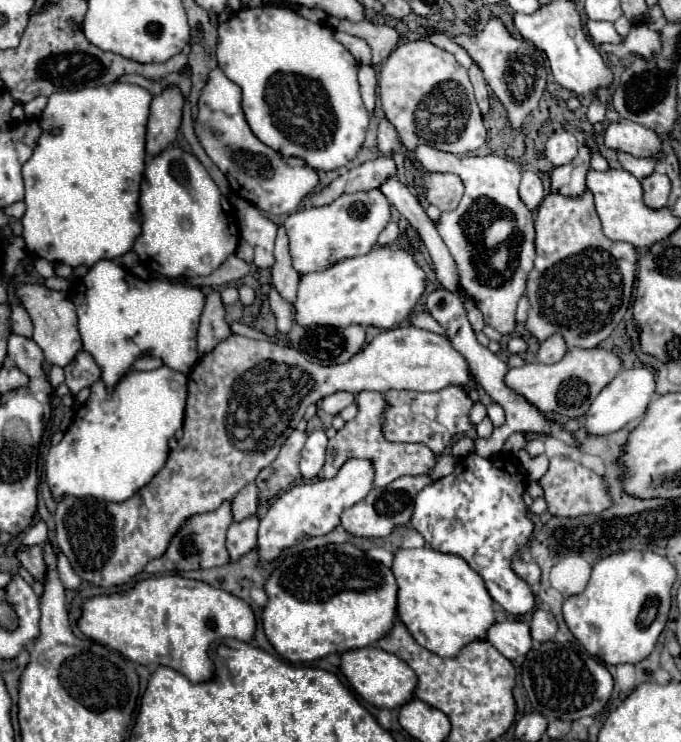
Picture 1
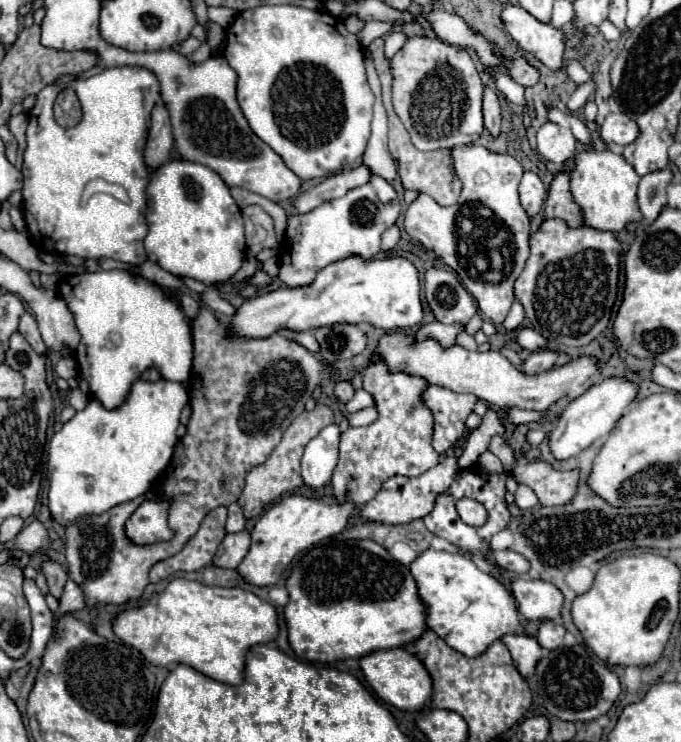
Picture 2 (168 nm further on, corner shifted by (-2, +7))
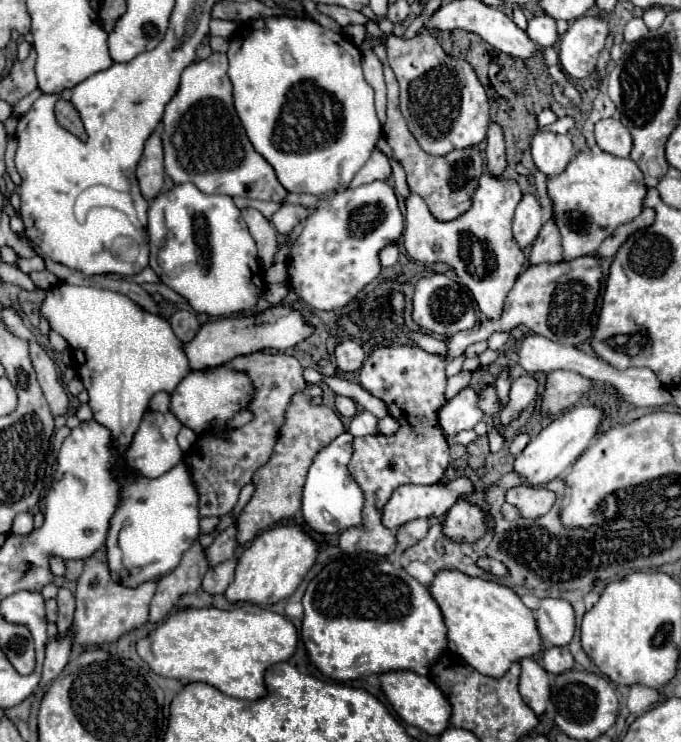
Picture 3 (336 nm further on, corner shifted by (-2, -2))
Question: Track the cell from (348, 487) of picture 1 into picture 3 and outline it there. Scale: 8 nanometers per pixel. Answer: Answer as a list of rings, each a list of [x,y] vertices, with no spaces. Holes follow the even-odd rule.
[[[277,525],[273,529],[263,531],[259,537],[251,541],[251,545],[239,557],[235,569],[235,581],[227,587],[225,595],[229,601],[249,601],[257,605],[269,605],[289,597],[305,573],[317,559],[319,543],[303,531],[299,525]]]

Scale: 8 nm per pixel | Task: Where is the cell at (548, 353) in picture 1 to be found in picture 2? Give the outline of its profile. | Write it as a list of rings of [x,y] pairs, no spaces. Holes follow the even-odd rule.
[[[539,350],[539,352],[531,352],[531,356],[521,364],[521,372],[527,376],[535,376],[539,372],[545,372],[549,368],[553,368],[555,360],[557,360],[557,352],[551,350]]]

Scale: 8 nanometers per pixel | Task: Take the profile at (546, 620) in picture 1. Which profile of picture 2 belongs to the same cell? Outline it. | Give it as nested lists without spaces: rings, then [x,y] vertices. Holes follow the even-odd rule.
[[[545,620],[539,628],[537,642],[541,644],[541,648],[555,650],[555,648],[563,646],[563,636],[565,636],[565,628],[563,628],[561,620]]]

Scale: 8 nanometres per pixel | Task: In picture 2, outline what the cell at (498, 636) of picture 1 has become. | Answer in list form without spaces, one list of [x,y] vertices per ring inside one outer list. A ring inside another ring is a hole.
[[[507,634],[503,636],[503,644],[507,644],[519,674],[523,678],[533,676],[537,662],[543,658],[543,650],[537,644],[537,640],[527,634]]]

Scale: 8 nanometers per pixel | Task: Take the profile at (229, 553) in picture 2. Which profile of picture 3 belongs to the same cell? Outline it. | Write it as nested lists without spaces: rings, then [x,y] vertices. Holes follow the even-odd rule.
[[[231,557],[231,559],[215,565],[213,569],[209,569],[203,577],[203,589],[211,595],[225,593],[225,589],[229,587],[229,583],[235,577],[235,565],[237,565],[237,559]]]

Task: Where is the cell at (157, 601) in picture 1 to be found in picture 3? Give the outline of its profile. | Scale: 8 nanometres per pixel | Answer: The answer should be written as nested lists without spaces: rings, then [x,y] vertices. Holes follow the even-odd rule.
[[[243,603],[231,611],[179,609],[167,615],[157,629],[137,641],[139,657],[161,677],[181,681],[203,681],[237,699],[259,699],[265,695],[263,673],[279,661],[287,661],[297,647],[295,625],[273,611]]]

